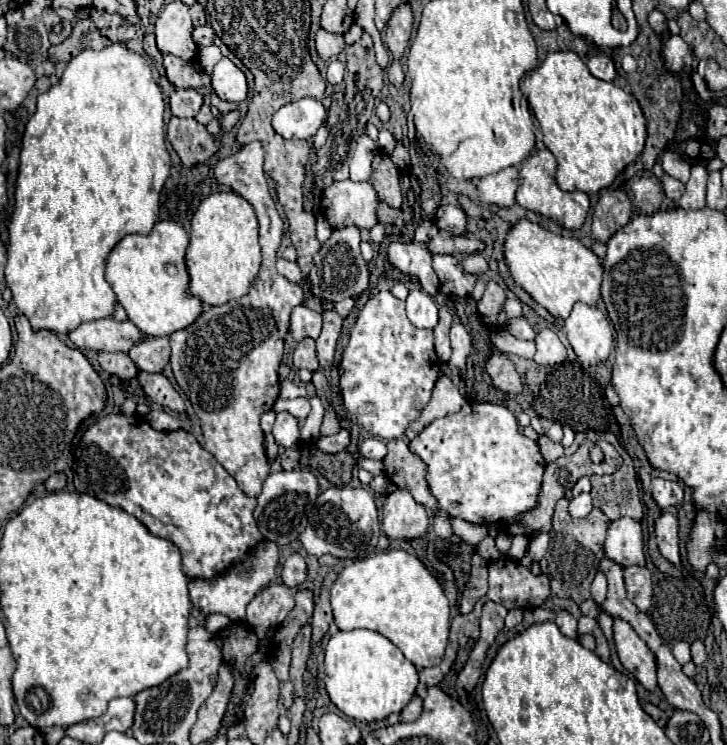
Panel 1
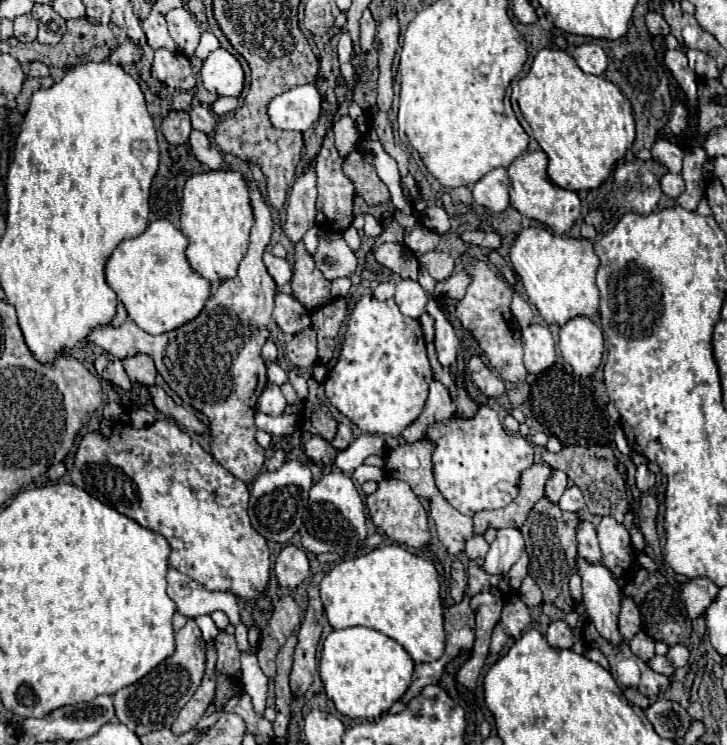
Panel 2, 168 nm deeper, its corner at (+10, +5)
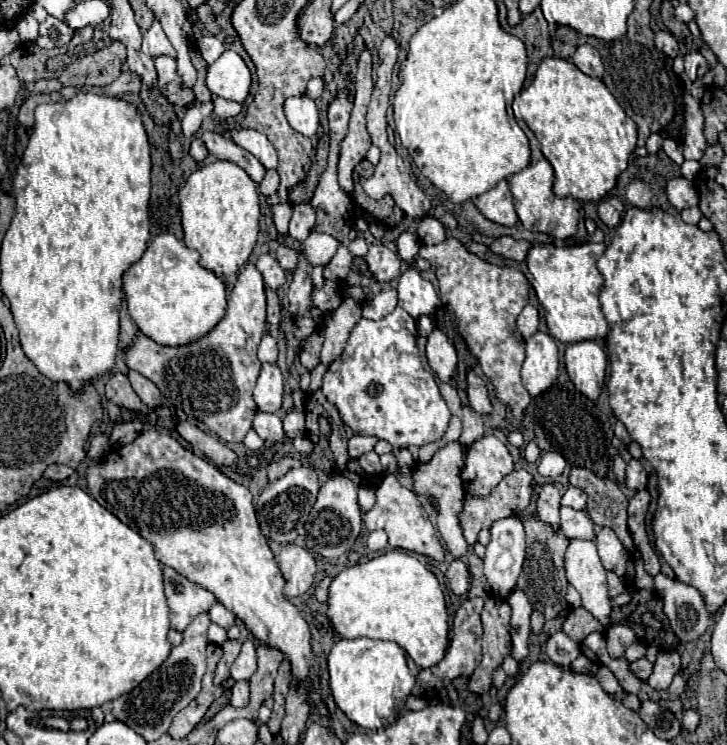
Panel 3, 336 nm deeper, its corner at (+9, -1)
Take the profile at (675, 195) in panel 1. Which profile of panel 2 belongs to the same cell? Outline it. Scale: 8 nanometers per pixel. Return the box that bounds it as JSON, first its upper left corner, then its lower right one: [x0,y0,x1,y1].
[661,173,685,199]

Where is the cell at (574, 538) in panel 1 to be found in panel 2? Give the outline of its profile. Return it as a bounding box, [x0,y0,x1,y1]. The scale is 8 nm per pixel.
[521,497,579,613]

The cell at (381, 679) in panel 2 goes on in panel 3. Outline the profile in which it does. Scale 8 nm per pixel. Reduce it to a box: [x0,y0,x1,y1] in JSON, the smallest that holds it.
[328,639,418,729]

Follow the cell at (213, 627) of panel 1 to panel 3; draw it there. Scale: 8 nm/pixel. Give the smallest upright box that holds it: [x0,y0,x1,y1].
[210,603,236,629]

